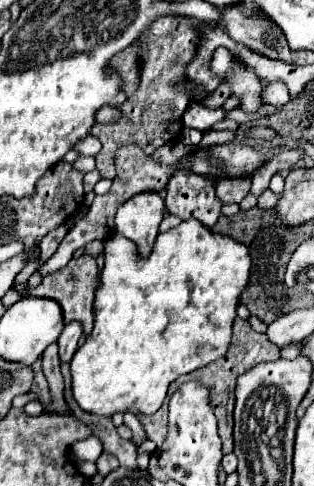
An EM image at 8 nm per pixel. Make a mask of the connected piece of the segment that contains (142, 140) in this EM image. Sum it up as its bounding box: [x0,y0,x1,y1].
[90,16,200,180]

